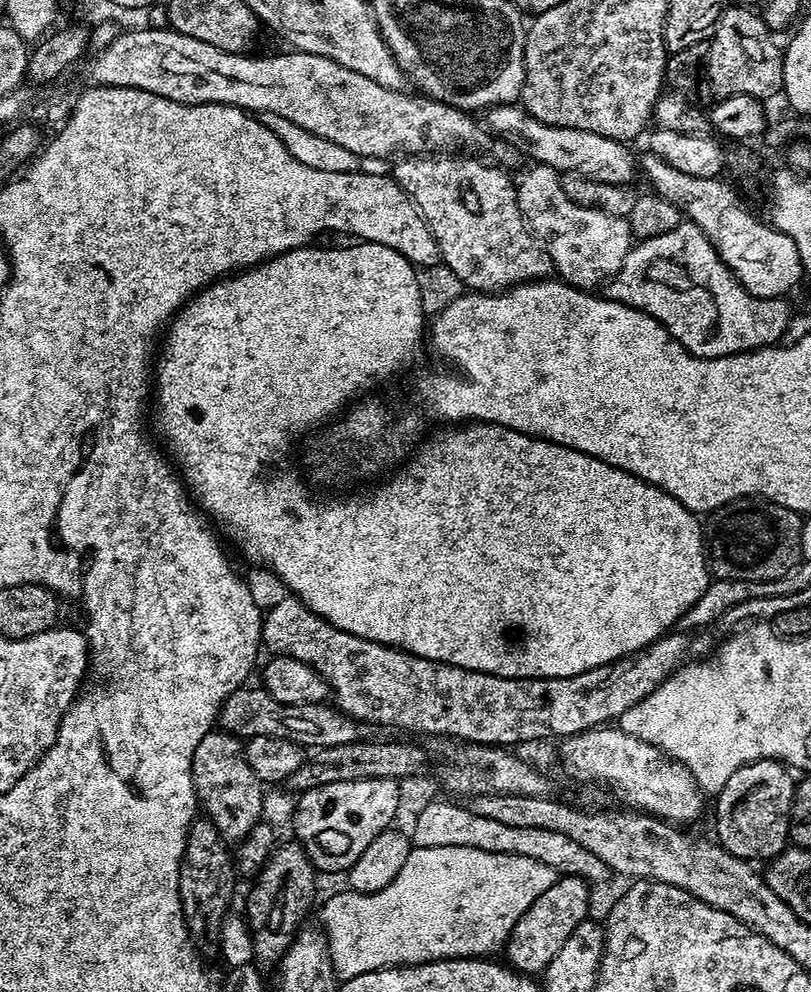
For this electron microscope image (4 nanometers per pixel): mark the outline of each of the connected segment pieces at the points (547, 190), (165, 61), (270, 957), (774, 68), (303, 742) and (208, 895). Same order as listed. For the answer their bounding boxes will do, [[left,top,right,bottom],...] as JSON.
[[516,163,634,290],[84,26,493,158],[242,842,317,965],[708,7,784,100],[219,686,361,750],[179,818,236,938]]

